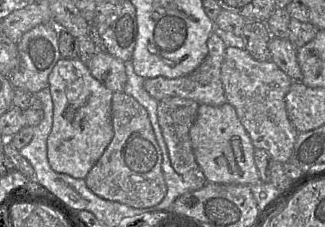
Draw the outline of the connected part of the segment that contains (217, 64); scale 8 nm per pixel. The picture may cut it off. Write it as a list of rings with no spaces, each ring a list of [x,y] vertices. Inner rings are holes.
[[[211,33],[207,40],[208,54],[203,62],[190,74],[180,78],[156,77],[144,80],[144,88],[158,102],[164,98],[180,97],[190,99],[199,105],[219,106],[227,102],[221,81],[221,66],[227,48],[224,41]]]

